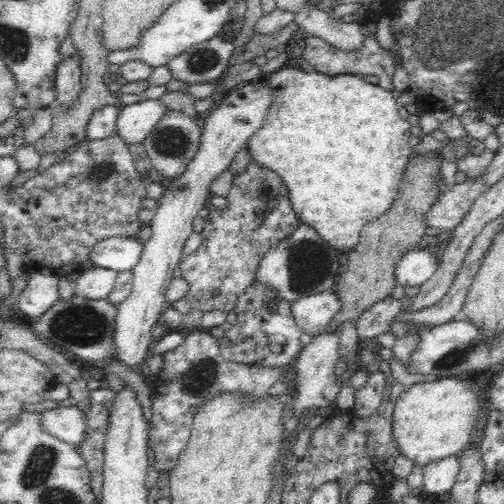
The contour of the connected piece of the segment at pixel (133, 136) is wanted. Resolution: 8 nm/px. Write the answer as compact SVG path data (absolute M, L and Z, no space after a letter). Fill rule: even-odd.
M146 98L123 106L117 118L117 133L128 145L143 143L147 134L152 132L167 112L168 104L165 98Z

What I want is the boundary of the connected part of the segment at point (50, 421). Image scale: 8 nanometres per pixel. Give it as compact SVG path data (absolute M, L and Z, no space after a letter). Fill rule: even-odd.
M76 405L46 409L42 414L42 427L52 436L79 448L88 432L83 409Z

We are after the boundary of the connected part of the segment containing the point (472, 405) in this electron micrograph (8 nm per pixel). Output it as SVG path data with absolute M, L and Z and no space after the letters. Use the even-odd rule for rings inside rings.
M437 377L431 382L419 382L406 388L400 393L395 402L394 424L392 431L400 447L401 454L412 460L413 464L426 466L432 460L446 458L452 454L458 454L470 445L470 439L476 429L478 414L486 400L487 389L476 380L464 377Z

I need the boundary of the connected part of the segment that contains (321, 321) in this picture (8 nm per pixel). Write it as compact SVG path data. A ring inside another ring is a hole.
M330 290L294 301L291 313L306 339L324 332L341 306L340 297L334 290Z

